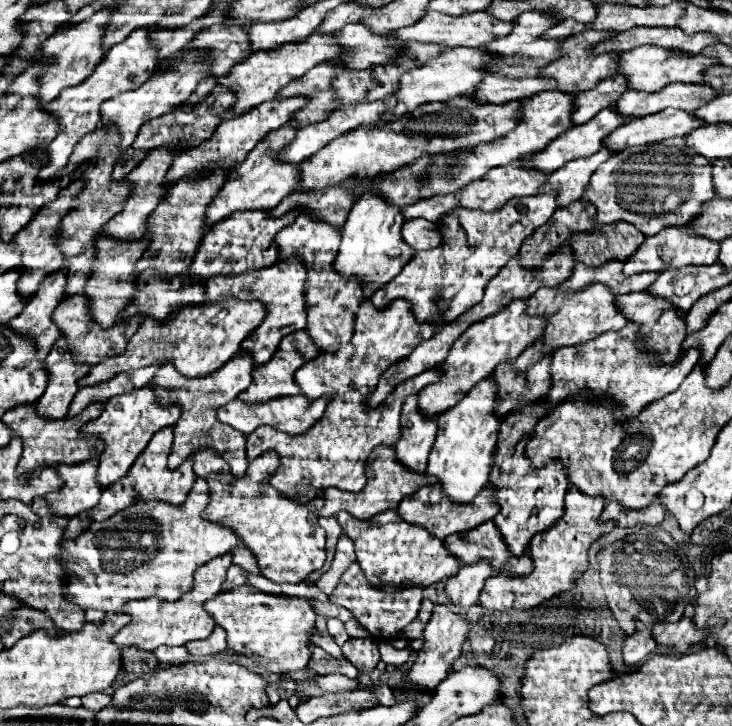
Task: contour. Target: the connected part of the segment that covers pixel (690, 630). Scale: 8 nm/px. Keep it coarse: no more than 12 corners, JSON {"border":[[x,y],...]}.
{"border":[[692,618],[676,624],[658,622],[652,636],[662,646],[686,652],[702,642],[700,630]]}

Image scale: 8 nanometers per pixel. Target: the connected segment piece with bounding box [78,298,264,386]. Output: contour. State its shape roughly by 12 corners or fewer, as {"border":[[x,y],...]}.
{"border":[[240,298],[148,318],[78,386],[172,360],[188,378],[240,352],[264,306]]}

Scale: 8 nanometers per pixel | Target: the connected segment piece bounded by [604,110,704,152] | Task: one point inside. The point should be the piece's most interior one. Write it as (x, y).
(669, 123)

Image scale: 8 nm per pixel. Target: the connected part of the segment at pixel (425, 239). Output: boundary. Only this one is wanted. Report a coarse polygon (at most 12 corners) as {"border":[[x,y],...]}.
{"border":[[404,222],[402,238],[416,252],[440,244],[434,222]]}

